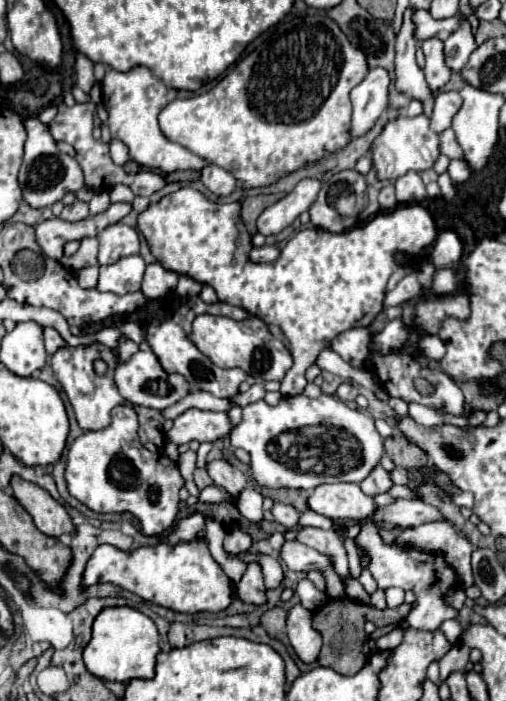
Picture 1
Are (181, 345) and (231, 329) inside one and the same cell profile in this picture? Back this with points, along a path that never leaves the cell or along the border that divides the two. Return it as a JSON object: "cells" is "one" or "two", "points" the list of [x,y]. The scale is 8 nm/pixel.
{"cells":"two","points":[[240,368],[221,368],[213,364],[191,340],[192,325],[197,316],[206,313],[226,316],[238,321],[254,317]]}

